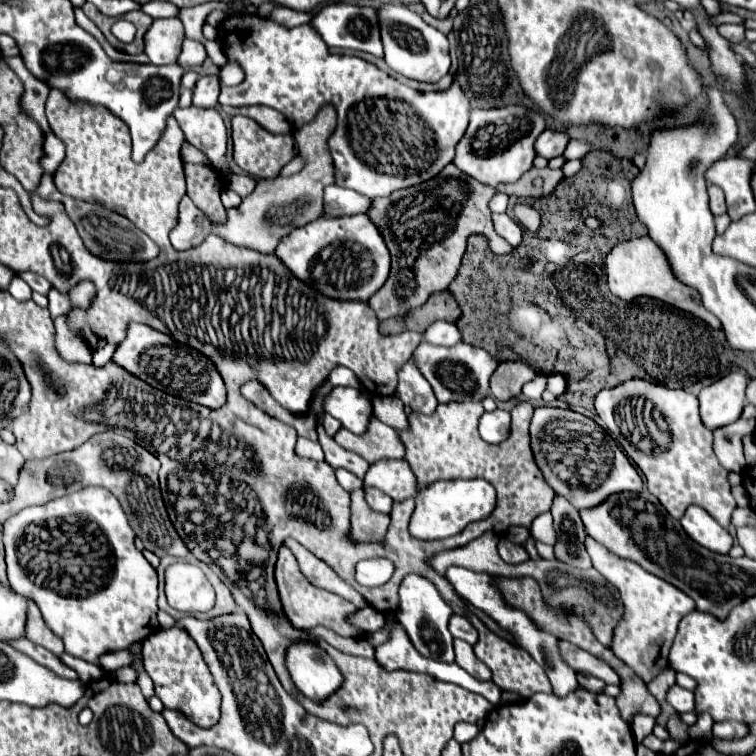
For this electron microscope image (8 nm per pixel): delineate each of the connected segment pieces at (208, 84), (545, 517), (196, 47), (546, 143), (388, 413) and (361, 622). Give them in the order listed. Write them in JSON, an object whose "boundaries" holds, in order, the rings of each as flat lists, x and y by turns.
{"boundaries":[[[219,75,199,77,195,91,193,91,193,105,195,107,215,107,219,97]],[[543,513,539,517,535,517,533,525,531,525,531,535,541,541,541,543,547,543,547,545,555,545,557,541,557,533,553,529,553,517,551,513]],[[185,39,183,41,183,49,181,49,181,55,179,55,179,65,183,65,185,69,191,69,191,67,197,67,205,61,207,53,205,53,205,47,197,41,191,41,191,39]],[[545,129,537,143,535,143,535,149,537,149,537,155,545,157,545,159,551,159,551,157,557,157,565,151,567,143,571,141,571,137,563,131,551,131,551,129]],[[395,395,373,397,373,413,393,429,407,429,407,415,403,411,403,403]],[[367,605,367,607,359,609,359,613,355,615,355,623,359,625,359,629,373,633,373,631,381,631,385,627,385,617,383,617,383,613,379,613,377,609,371,609]]]}

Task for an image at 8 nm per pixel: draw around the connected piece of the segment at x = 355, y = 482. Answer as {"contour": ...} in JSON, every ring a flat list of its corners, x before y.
{"contour":[[335,469,335,475,337,475,337,481,341,483,341,487,347,489,347,491,353,491,353,489,357,489,357,487,363,485,363,481,361,481,359,477,355,477,355,475,353,475,351,471,347,471,347,469]]}

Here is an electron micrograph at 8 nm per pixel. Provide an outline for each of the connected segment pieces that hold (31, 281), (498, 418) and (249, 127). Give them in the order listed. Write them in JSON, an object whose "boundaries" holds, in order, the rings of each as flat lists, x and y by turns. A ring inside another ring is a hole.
{"boundaries":[[[19,273,19,277,21,277,33,291,37,291,37,293,41,293,41,295,47,295,47,291,51,289,51,283,49,283,45,277,41,277,41,275,35,275,35,273]],[[497,409,493,413,483,413,483,417,479,419,479,433,489,443,501,443,509,437,509,425,511,425,509,411]],[[237,115,231,121,233,159,249,175,255,175,261,179,275,178,279,175,279,171,298,154,293,134,287,133,287,135,273,135,267,129,263,129,257,121,243,117,243,115]]]}

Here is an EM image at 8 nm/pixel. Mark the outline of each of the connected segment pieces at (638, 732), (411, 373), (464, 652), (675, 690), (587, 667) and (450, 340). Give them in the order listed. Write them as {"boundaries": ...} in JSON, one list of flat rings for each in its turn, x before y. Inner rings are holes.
{"boundaries":[[[635,715,631,727,633,727,635,741,641,743,643,737,647,737,647,735,653,731,653,727,655,727,655,717,651,717,651,715]],[[413,357,399,369,397,375,399,375,399,385,395,395,413,411,431,415,437,409,437,399,429,381,419,373,419,369,415,369]],[[459,639,455,641,455,663,479,681,489,681,491,679,489,667,483,667,483,663,475,657,473,647,465,641,459,641]],[[673,685,667,693,667,701,671,703,671,707,679,713,687,713,687,711,693,711,693,705,695,705,695,697,693,697,693,691,687,691,679,685]],[[561,641,559,647,561,647,563,659,565,659,575,671,591,673,591,675,603,679,603,681,609,683,609,685,619,685,619,683,621,683,619,675,617,675,605,661,599,661,595,655,591,655,591,653,583,651,583,649,575,647,575,645,571,645,569,641]],[[435,321,427,331,425,331,425,341,433,343,433,345,457,345,461,341,461,331,457,329,455,323,449,321]]]}

